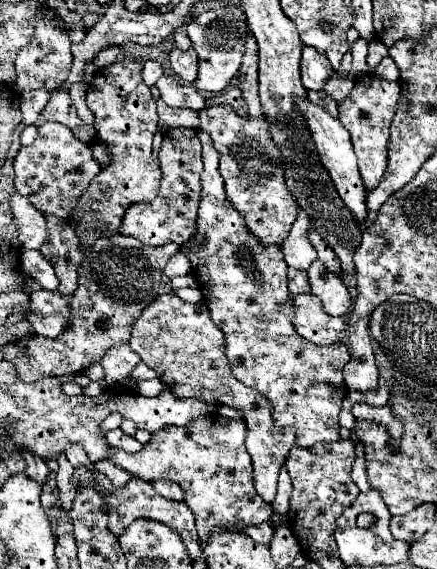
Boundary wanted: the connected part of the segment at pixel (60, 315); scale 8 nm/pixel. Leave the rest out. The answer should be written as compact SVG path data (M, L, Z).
M36 290L30 294L26 320L30 322L34 334L56 338L58 334L62 334L70 320L68 302L58 292Z

